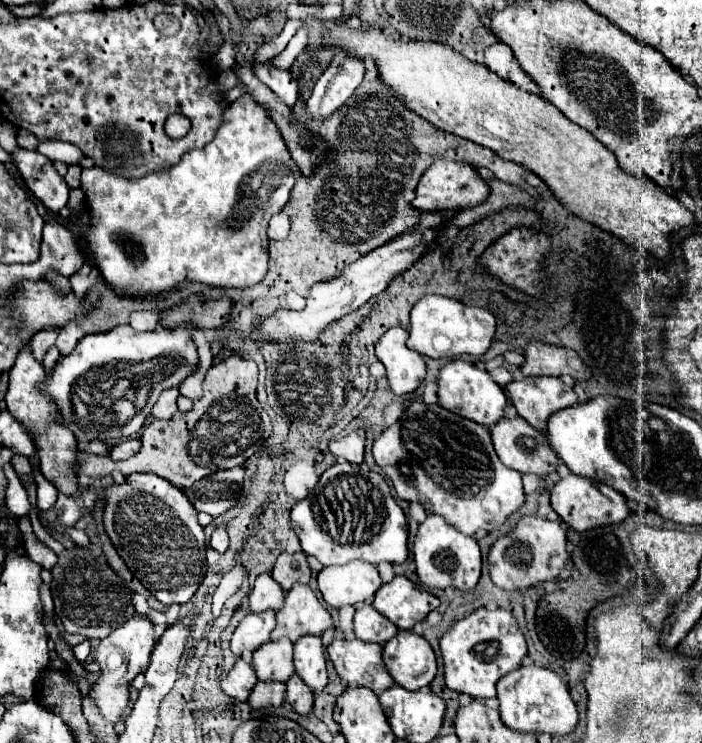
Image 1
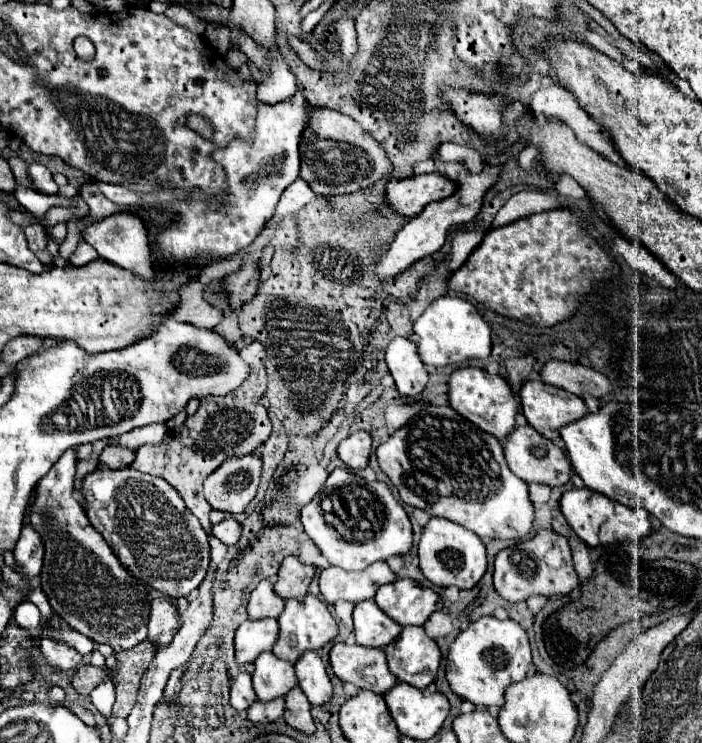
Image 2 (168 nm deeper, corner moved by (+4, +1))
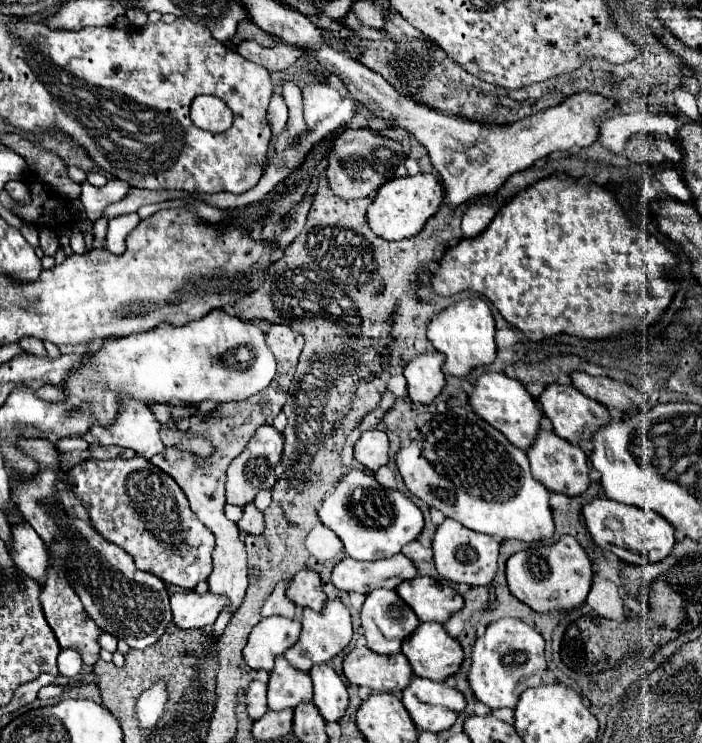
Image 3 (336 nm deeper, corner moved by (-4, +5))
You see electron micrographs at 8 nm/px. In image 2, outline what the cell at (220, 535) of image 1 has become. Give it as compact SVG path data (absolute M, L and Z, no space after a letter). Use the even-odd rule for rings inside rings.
M226 518L226 520L222 520L220 524L216 524L214 528L212 528L212 532L224 542L224 544L236 544L238 540L240 540L240 536L242 536L242 526L240 526L240 522L236 522L234 518Z

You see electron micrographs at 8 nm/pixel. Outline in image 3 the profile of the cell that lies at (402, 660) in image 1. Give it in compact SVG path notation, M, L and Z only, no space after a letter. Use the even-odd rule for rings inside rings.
M422 622L414 634L402 642L402 652L416 676L434 682L456 674L464 658L458 640L448 636L438 622Z

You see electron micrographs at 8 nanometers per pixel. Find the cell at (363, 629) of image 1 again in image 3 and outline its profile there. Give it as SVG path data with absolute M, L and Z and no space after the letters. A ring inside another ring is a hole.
M374 590L366 596L362 606L362 628L368 642L368 648L380 654L396 654L400 652L400 644L406 636L410 636L418 628L420 620L416 614L398 598L394 590Z

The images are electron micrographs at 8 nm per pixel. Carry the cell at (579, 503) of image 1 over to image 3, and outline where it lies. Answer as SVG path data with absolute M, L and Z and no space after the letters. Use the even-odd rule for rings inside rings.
M594 498L582 506L582 516L594 542L630 564L648 564L666 558L674 548L674 528L660 514L618 504L610 498Z

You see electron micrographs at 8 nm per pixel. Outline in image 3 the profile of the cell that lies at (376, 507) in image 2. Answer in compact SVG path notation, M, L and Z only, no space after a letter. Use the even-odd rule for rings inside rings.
M358 468L342 476L334 492L324 498L318 516L342 540L346 556L354 560L392 558L404 544L416 540L424 528L422 510L406 494L380 486L372 474Z

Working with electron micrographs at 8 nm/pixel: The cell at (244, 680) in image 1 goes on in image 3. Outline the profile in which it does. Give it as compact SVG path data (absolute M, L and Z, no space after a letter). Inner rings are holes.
M252 680L248 690L246 690L246 700L248 700L248 704L246 704L248 716L252 720L258 720L268 710L268 706L266 706L266 684L260 680Z

